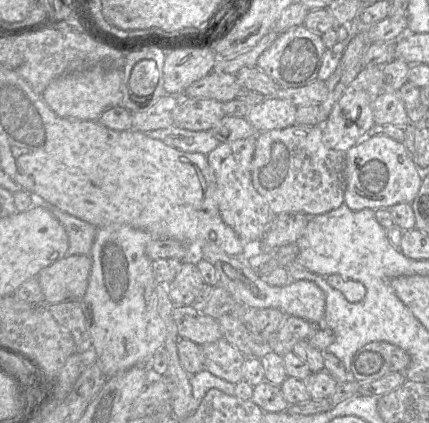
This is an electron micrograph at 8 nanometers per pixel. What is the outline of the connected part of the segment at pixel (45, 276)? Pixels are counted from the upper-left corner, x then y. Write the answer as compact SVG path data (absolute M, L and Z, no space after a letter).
M72 255L43 268L37 279L46 305L82 300L92 267L90 255Z

